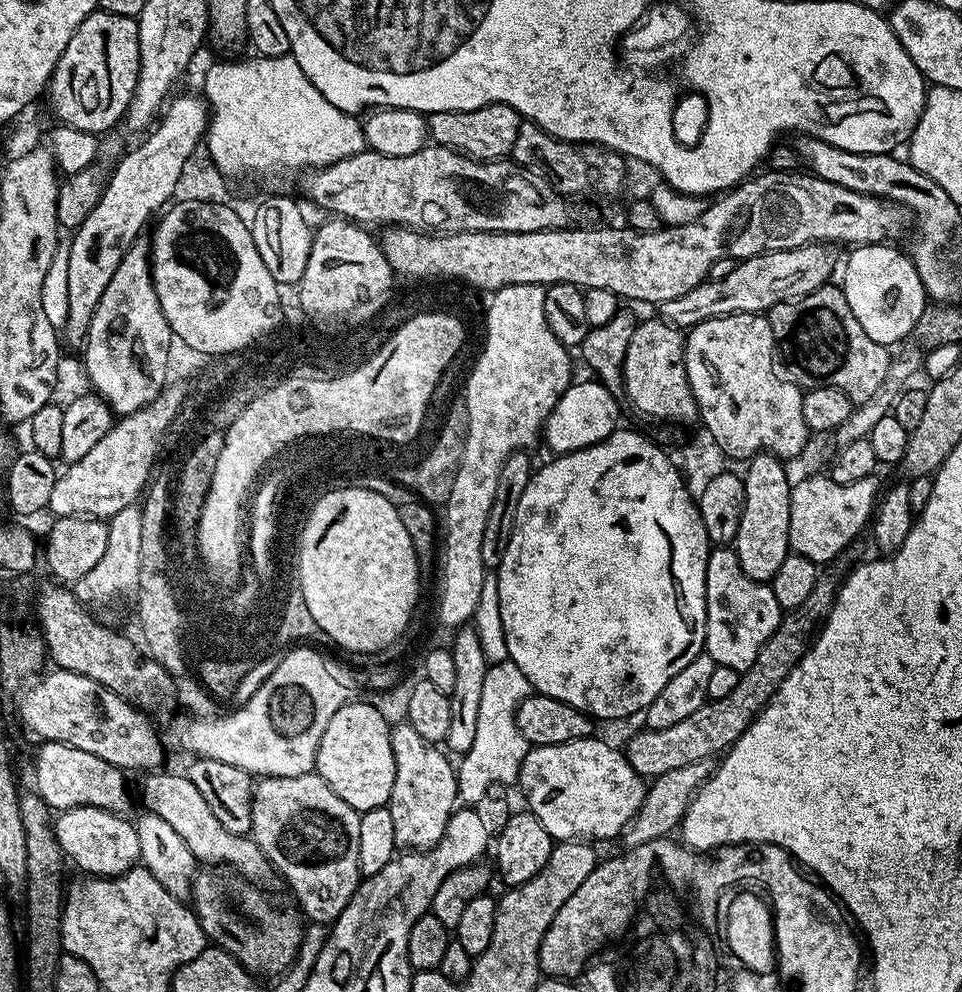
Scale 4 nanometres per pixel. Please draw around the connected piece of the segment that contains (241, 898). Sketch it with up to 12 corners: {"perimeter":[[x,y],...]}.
{"perimeter":[[224,870],[190,904],[205,937],[247,972],[280,972],[306,920]]}

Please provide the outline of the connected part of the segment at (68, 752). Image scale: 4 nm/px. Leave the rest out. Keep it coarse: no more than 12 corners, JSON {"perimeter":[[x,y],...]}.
{"perimeter":[[43,741],[31,787],[61,813],[127,813],[125,769]]}

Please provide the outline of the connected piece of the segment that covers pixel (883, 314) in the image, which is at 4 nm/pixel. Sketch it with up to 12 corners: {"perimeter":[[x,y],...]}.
{"perimeter":[[853,247],[844,297],[874,342],[899,345],[926,305],[911,255]]}

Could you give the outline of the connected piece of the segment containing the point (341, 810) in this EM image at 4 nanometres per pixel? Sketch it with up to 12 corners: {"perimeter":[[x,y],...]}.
{"perimeter":[[313,770],[252,789],[256,845],[309,921],[362,879],[355,810]]}

